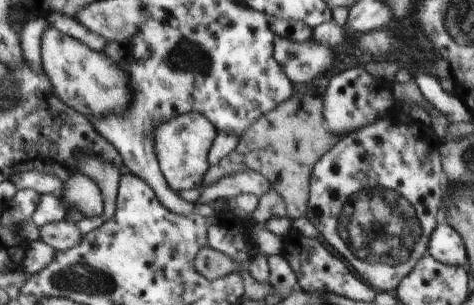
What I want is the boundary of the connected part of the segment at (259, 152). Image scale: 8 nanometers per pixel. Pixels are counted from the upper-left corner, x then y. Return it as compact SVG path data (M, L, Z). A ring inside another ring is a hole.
M293 94L284 103L279 103L279 106L276 106L272 111L269 111L267 114L264 114L262 117L259 117L256 121L252 122L251 128L247 129L245 133L242 134L241 138L238 140L236 149L233 152L230 152L227 156L222 158L221 163L210 165L206 175L204 176L204 182L201 184L201 187L209 186L215 181L218 181L221 177L232 175L233 173L238 173L241 171L253 171L262 174L265 178L268 178L271 183L271 186L283 197L283 200L286 204L286 217L291 221L297 220L297 218L305 217L308 209L308 198L310 195L310 174L312 173L314 164L328 151L331 150L341 137L332 135L326 130L326 123L324 122L324 110L323 110L323 101L322 97L316 97L312 94Z

